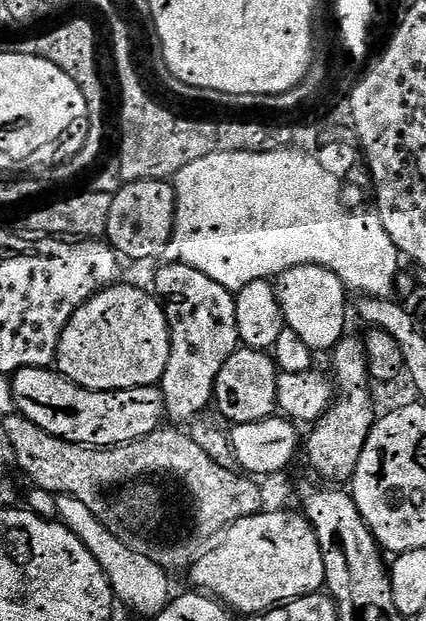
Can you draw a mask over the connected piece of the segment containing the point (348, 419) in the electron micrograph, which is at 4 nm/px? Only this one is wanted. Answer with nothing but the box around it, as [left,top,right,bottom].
[306,337,378,485]

